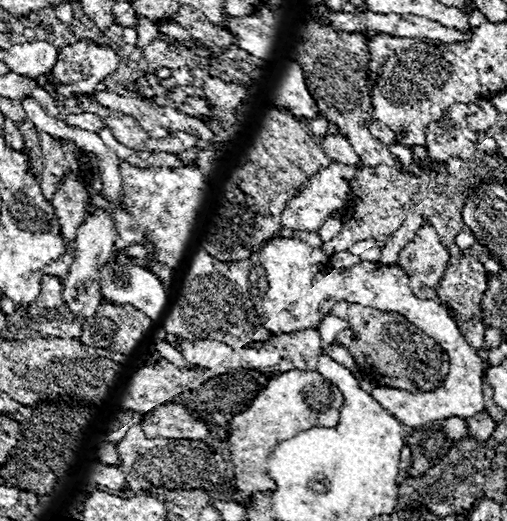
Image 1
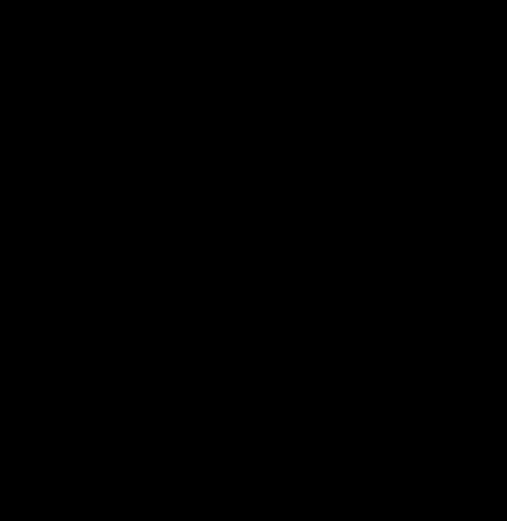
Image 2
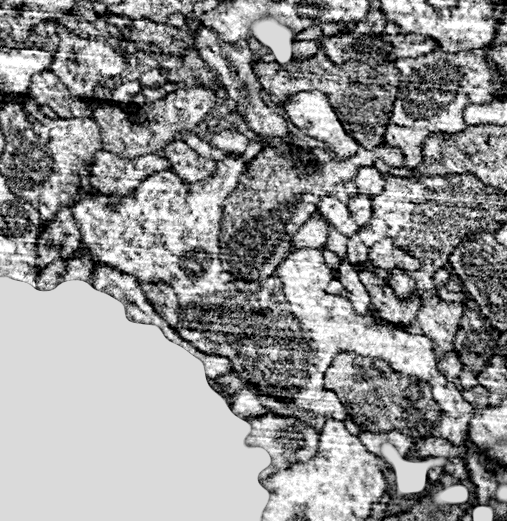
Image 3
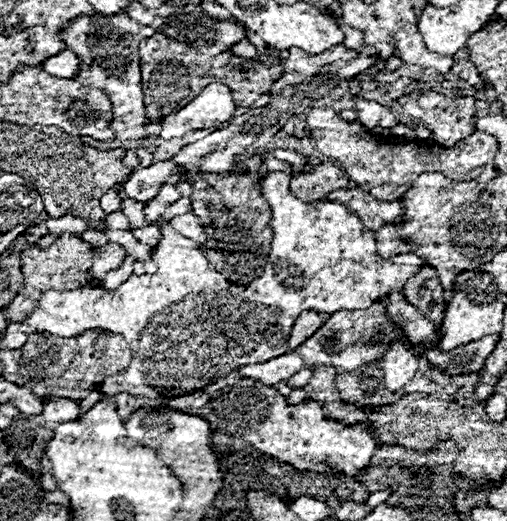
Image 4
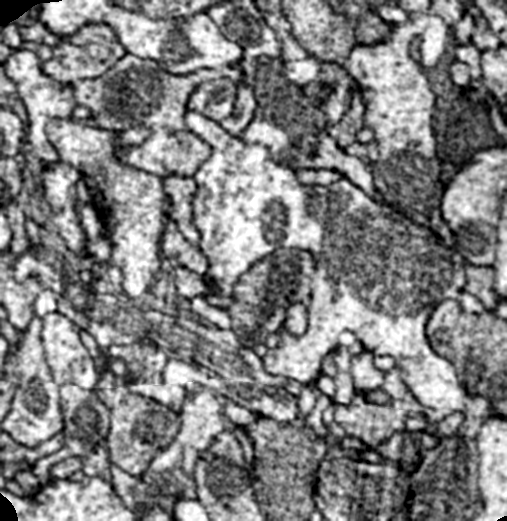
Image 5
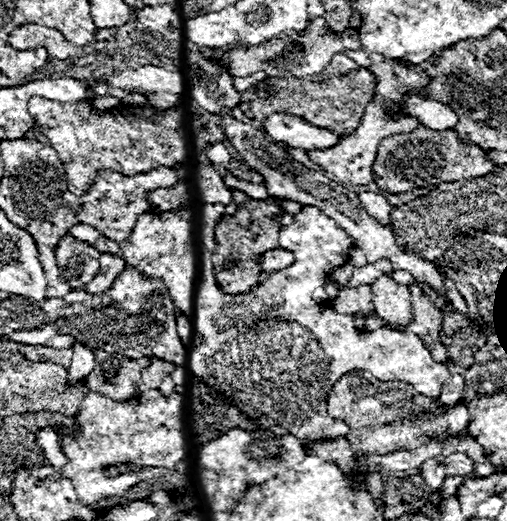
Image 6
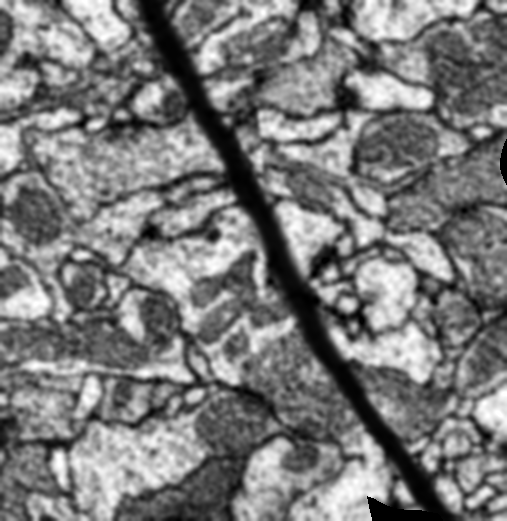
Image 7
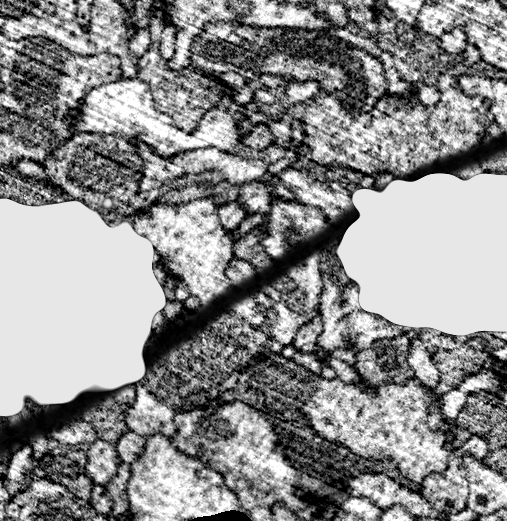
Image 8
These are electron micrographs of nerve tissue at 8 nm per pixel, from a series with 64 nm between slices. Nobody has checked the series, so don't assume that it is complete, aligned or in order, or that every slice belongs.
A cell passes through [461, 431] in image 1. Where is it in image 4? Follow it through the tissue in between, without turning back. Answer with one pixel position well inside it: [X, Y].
[4, 414]

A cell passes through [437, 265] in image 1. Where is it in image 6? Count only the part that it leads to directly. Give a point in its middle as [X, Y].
[354, 300]

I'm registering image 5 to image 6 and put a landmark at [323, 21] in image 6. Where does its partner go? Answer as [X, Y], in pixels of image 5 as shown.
[64, 451]

